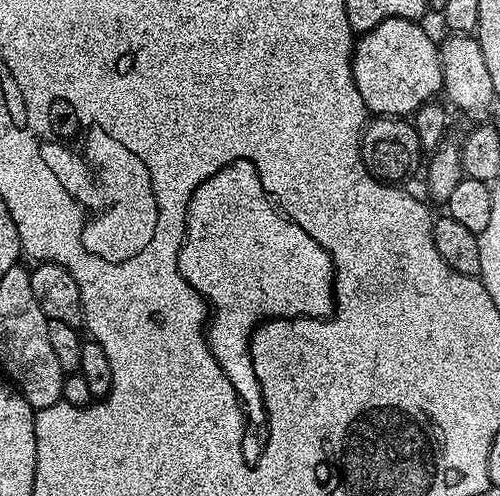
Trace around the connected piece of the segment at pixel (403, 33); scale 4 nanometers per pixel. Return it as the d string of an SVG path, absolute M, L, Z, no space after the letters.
M389 18L361 35L354 43L352 72L356 88L364 100L367 111L374 116L406 118L417 112L426 101L433 101L443 93L442 69L438 55L439 43L430 39L430 34L413 18Z

